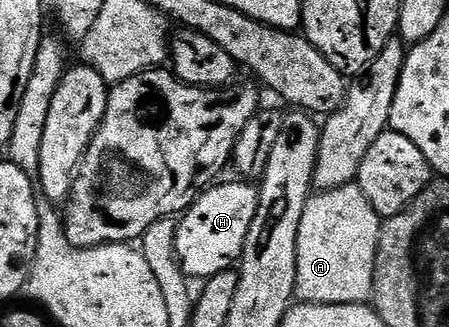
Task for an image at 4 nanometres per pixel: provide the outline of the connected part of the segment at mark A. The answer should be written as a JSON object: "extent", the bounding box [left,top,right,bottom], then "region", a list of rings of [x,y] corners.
{"extent":[296,183,382,305],"region":[[[355,183],[312,194],[304,205],[296,240],[296,300],[312,305],[366,304],[373,293],[374,259],[382,220]]]}

